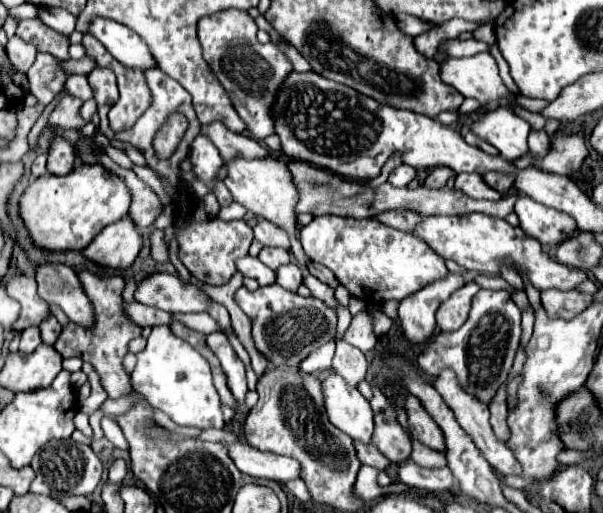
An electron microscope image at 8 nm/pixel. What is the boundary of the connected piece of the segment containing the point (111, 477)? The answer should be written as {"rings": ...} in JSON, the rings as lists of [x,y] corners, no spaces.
{"rings":[[[115,459],[110,466],[110,472],[108,472],[108,482],[122,482],[122,478],[126,476],[128,471],[128,465],[123,459]]]}

